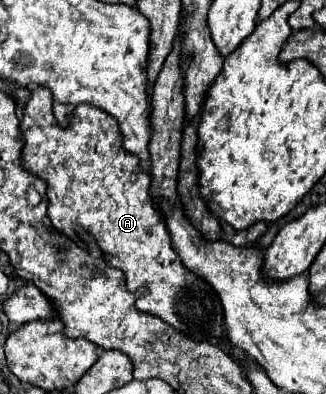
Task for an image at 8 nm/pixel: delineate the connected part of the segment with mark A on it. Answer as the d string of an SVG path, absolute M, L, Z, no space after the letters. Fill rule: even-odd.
M36 88L24 108L24 118L20 122L20 130L24 136L24 150L22 150L22 162L28 172L38 174L42 180L46 180L48 190L48 216L56 230L68 234L72 240L78 240L78 226L90 232L98 246L104 252L104 260L108 260L110 266L120 268L128 282L128 292L136 296L136 308L142 312L148 312L152 316L160 316L166 324L174 326L178 332L186 334L188 338L196 342L210 342L220 344L224 336L224 318L222 318L222 304L210 284L202 280L200 276L192 274L178 254L172 250L168 230L164 226L162 214L152 204L150 196L150 182L152 178L148 172L138 168L136 156L124 152L120 130L116 120L108 116L104 110L80 104L72 116L72 124L68 128L60 128L54 112L52 112L52 98L46 88Z

